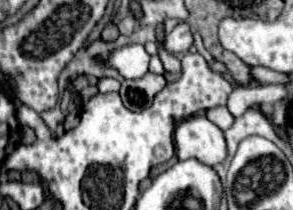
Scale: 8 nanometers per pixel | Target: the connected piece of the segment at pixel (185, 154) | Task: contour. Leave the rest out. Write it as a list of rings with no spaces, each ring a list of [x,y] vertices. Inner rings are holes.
[[[190,116],[182,120],[174,130],[174,142],[180,160],[196,158],[214,166],[226,158],[224,132],[206,116]]]

